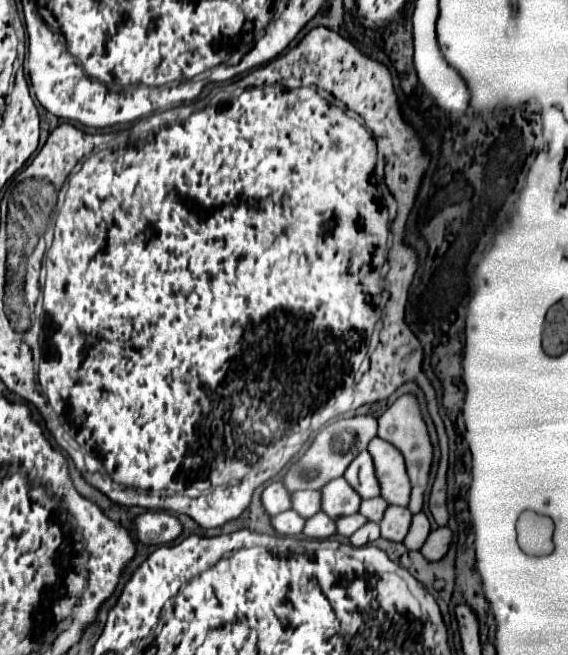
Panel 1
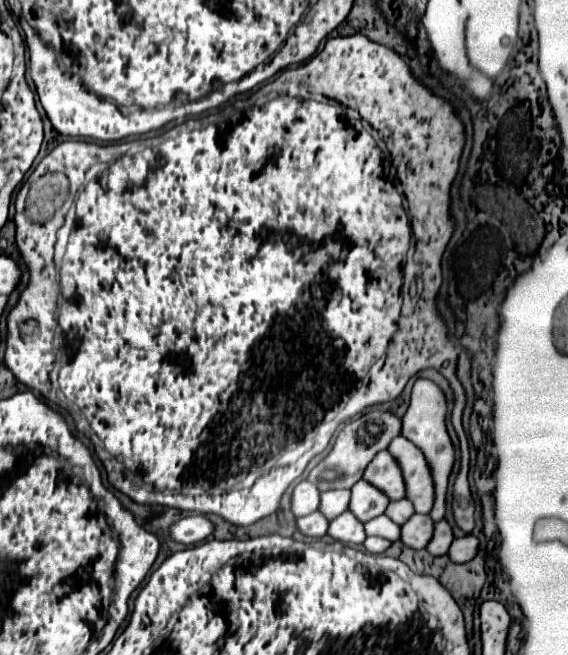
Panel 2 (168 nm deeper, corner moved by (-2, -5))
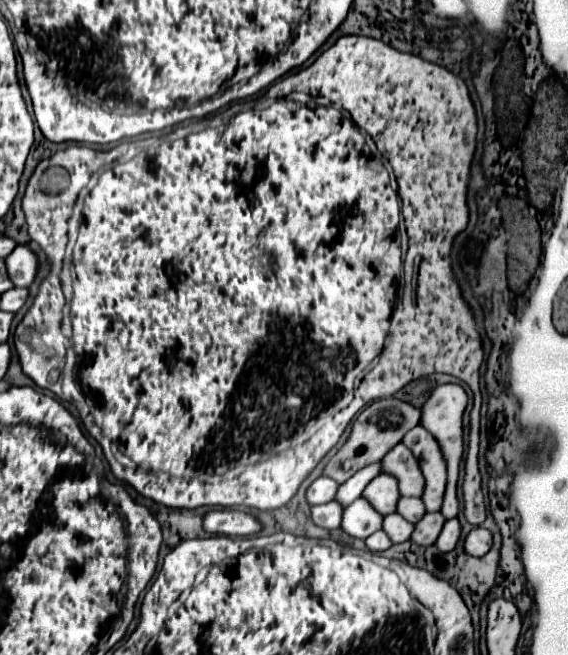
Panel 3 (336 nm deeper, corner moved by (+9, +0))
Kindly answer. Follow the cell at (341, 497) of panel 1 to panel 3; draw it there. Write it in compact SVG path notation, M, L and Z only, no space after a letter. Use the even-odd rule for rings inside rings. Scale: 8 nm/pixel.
M385 473L381 477L375 477L363 491L363 497L369 499L369 503L381 513L389 515L397 511L397 501L401 493L397 491L397 477Z

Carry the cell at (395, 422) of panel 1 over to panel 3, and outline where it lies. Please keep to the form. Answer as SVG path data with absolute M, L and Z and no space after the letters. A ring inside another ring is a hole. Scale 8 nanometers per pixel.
M439 385L433 389L431 397L427 399L427 403L423 405L423 419L421 425L425 429L429 429L435 439L439 441L445 461L447 461L447 491L445 491L445 501L443 501L443 509L441 513L447 519L455 519L461 513L461 503L457 499L457 485L459 485L459 473L461 473L461 463L463 463L463 455L465 455L465 441L463 441L463 413L467 409L467 393L461 385Z

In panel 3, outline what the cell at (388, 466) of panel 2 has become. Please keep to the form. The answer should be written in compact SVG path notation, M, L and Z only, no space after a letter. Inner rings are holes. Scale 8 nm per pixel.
M405 445L393 447L383 463L383 471L391 473L399 479L399 491L403 497L421 497L421 489L425 487L425 477L421 477L419 461L413 457L413 451Z

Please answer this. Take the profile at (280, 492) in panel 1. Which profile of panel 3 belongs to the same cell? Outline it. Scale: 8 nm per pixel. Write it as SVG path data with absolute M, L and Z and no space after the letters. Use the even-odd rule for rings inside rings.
M319 477L309 489L307 489L307 501L311 505L319 505L319 503L329 503L333 501L333 497L337 495L337 481L331 481L331 477Z

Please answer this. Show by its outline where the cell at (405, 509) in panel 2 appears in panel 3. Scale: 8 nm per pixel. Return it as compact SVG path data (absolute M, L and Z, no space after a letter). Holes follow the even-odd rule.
M401 497L397 503L397 513L403 515L409 523L417 523L425 515L425 505L421 505L421 499L417 497Z

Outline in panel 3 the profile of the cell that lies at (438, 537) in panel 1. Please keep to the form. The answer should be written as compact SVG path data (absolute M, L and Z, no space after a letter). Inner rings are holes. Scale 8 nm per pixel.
M485 527L473 529L465 539L465 551L473 557L483 557L493 547L493 533Z

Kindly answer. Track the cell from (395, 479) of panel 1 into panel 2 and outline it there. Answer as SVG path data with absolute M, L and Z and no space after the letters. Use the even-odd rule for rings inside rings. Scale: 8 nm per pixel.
M398 436L390 442L388 452L392 458L396 458L402 474L404 474L404 486L406 486L406 498L412 502L414 510L418 514L428 514L434 502L434 486L430 478L428 464L422 456L422 452L412 446L406 438Z

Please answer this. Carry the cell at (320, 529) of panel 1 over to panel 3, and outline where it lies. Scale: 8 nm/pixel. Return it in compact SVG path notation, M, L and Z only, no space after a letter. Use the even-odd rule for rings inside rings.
M359 497L357 501L345 507L341 529L351 537L365 539L369 533L381 529L381 519L383 515L377 513L373 507L369 507L369 503L363 497Z

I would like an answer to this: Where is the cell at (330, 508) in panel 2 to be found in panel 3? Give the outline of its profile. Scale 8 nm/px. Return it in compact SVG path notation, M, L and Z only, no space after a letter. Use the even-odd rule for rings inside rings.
M373 463L373 465L363 467L361 471L357 471L349 481L345 481L345 483L339 487L335 501L343 503L343 505L353 503L355 499L361 497L365 485L369 485L369 481L373 481L373 477L377 477L377 475L381 475L381 463Z

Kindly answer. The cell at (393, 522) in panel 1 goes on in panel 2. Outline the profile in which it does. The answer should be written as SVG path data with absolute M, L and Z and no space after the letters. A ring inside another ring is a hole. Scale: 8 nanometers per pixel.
M412 514L412 518L408 518L408 522L404 522L404 526L400 526L400 542L420 550L428 544L428 540L432 538L432 520L426 514Z

